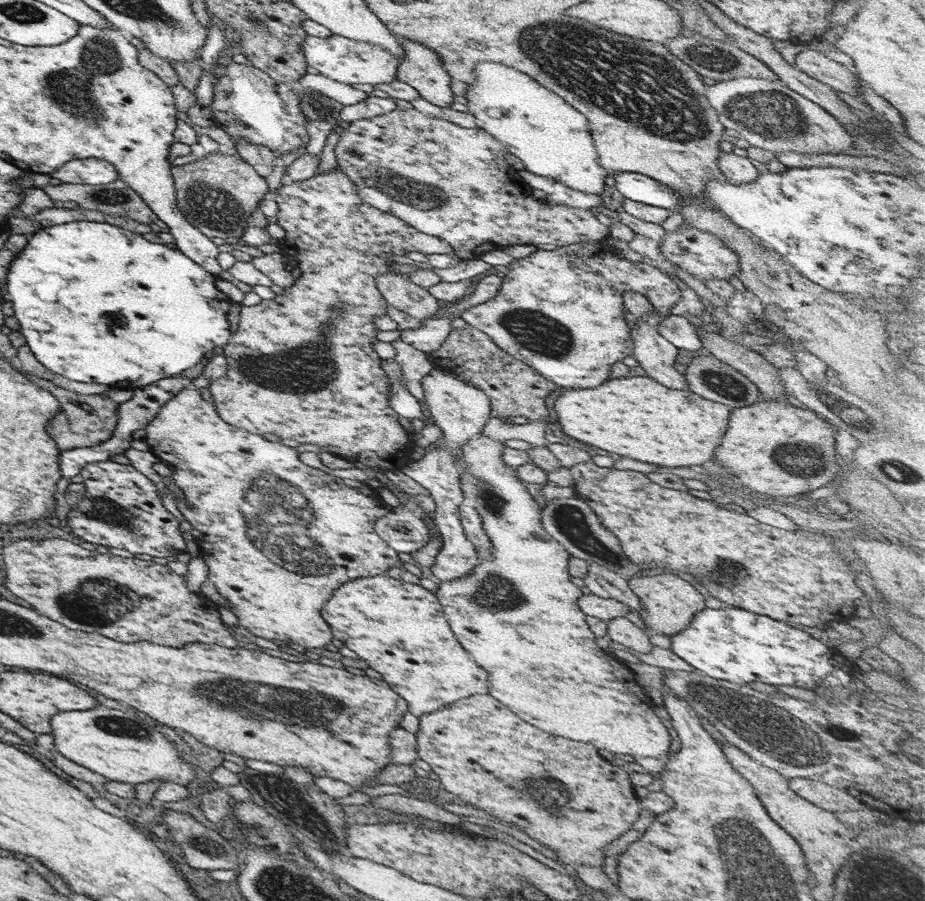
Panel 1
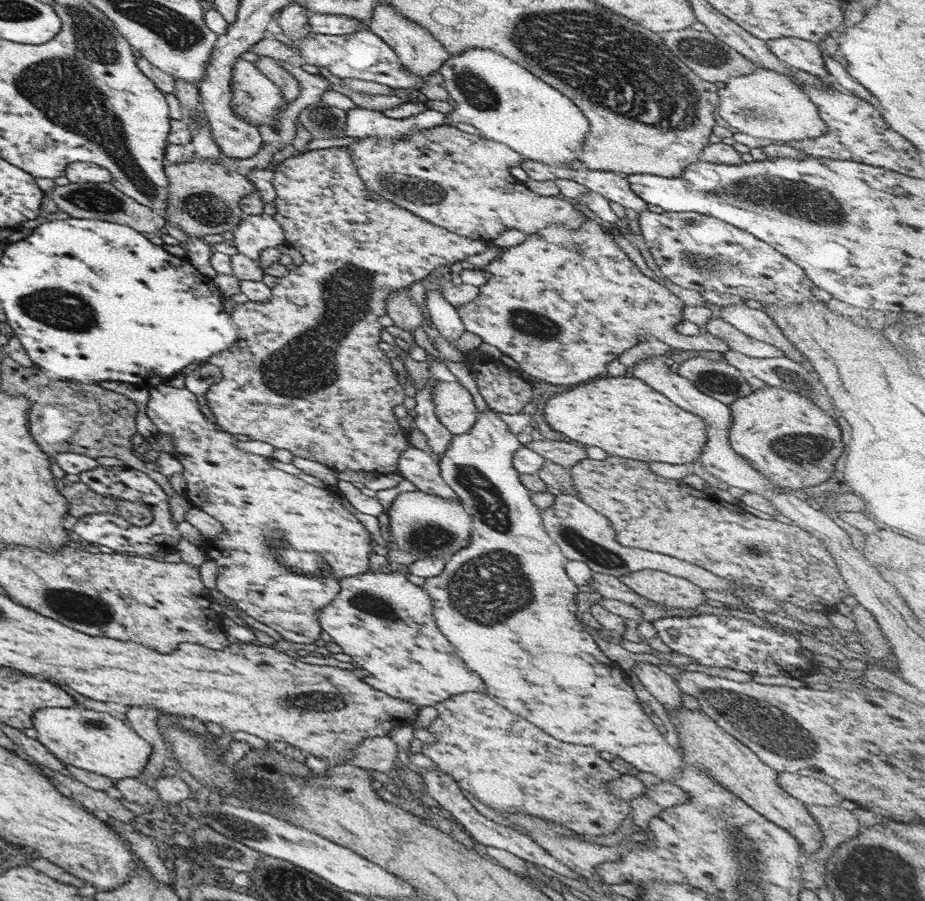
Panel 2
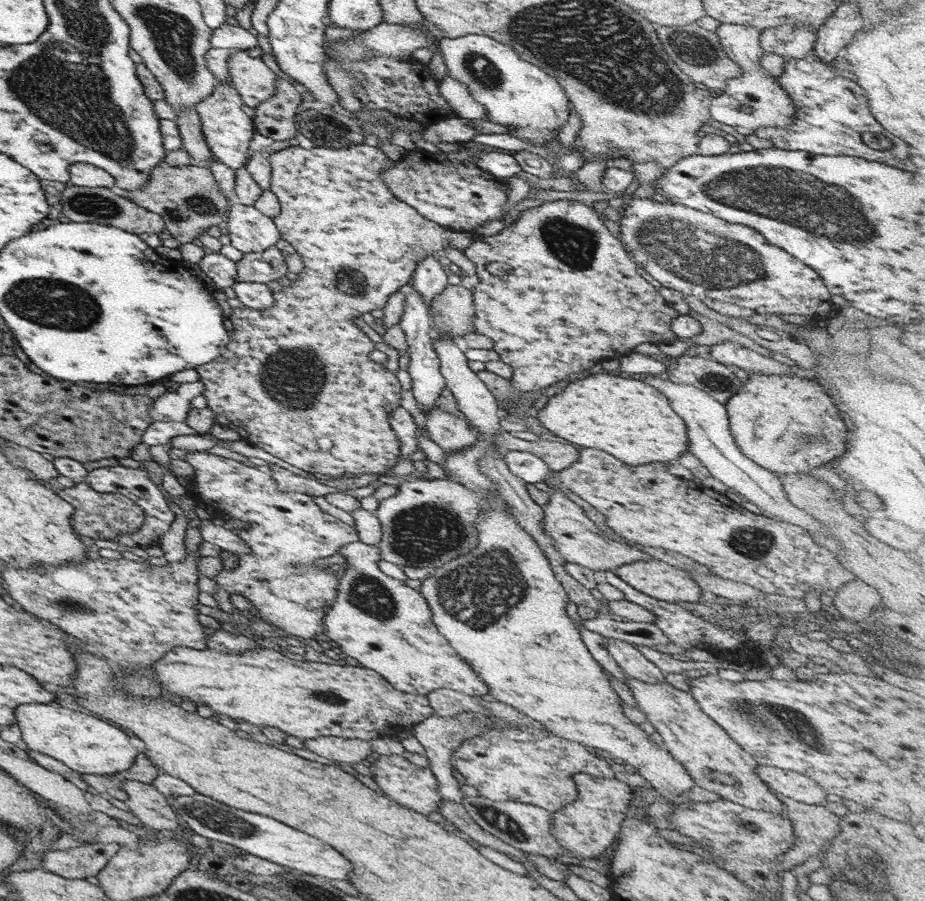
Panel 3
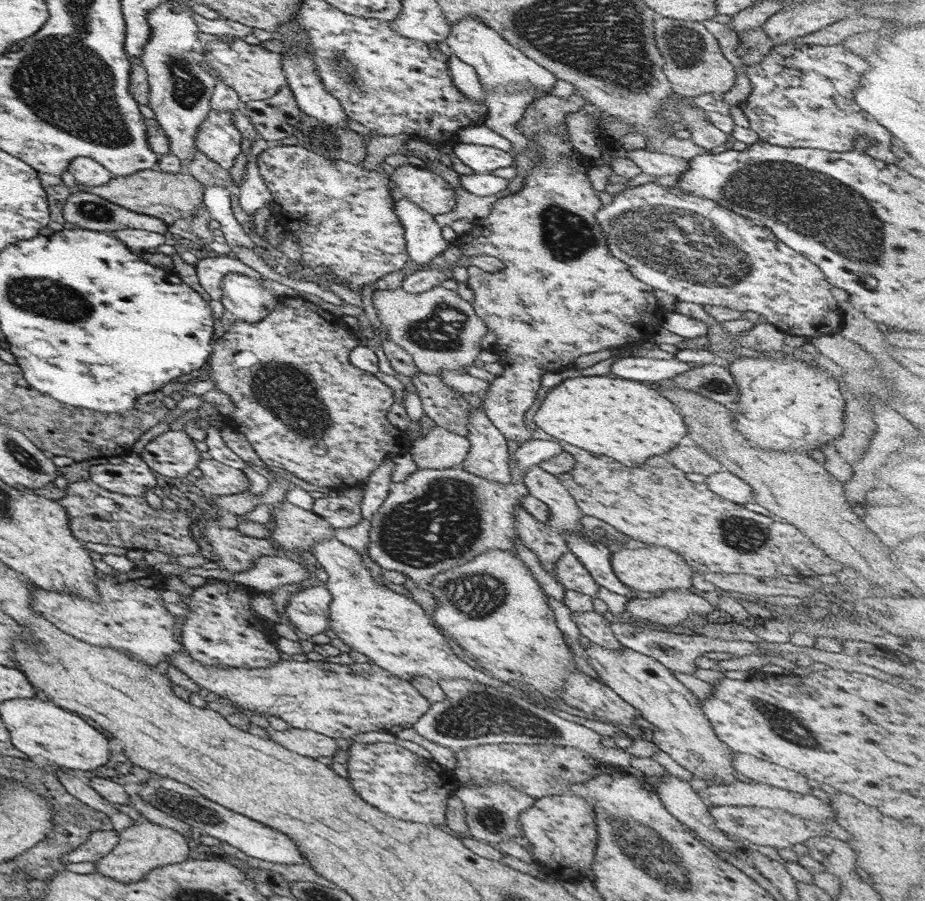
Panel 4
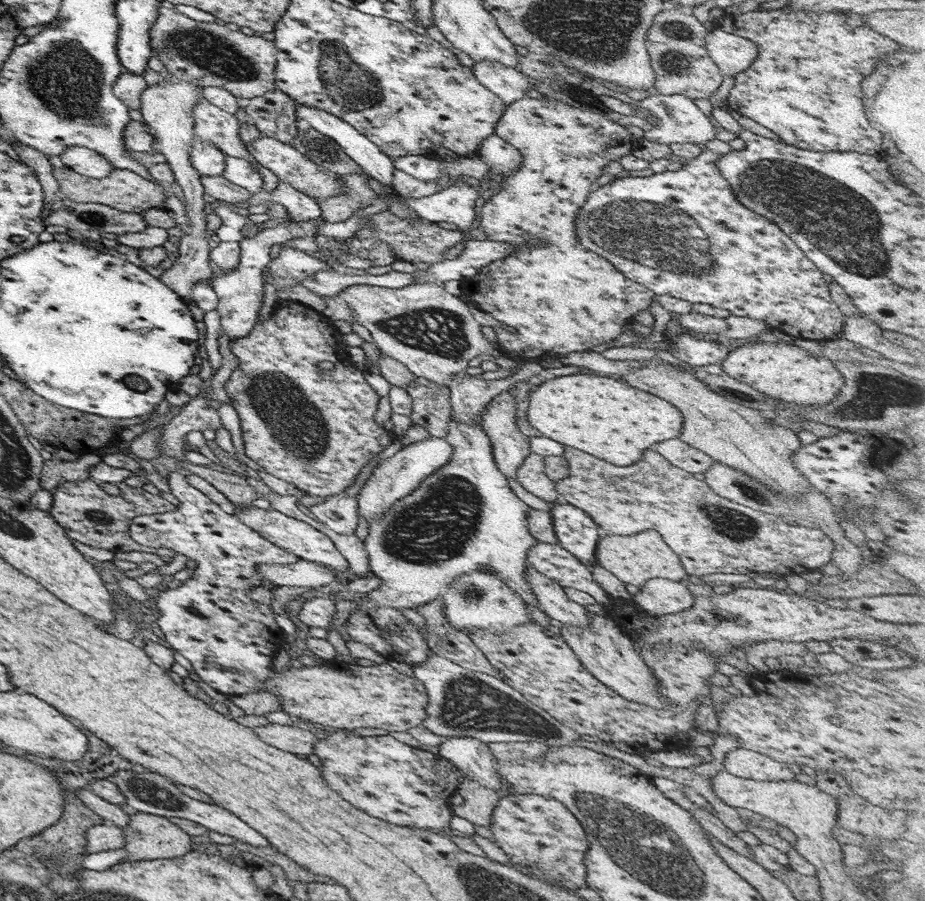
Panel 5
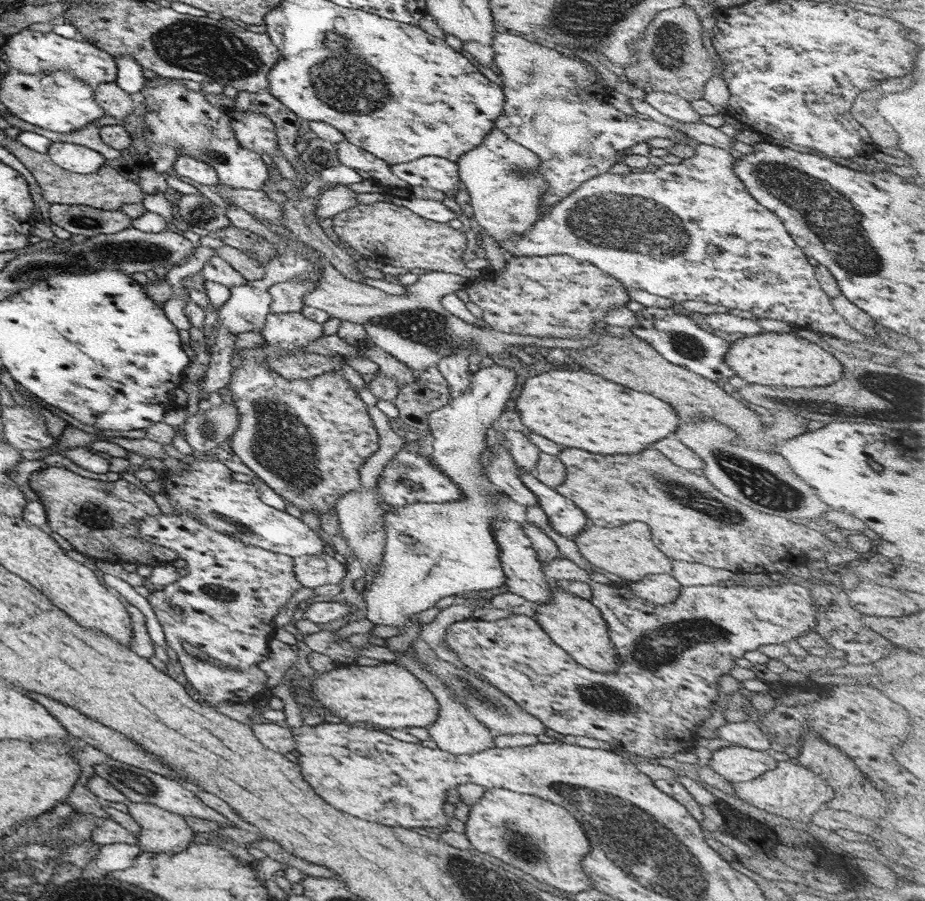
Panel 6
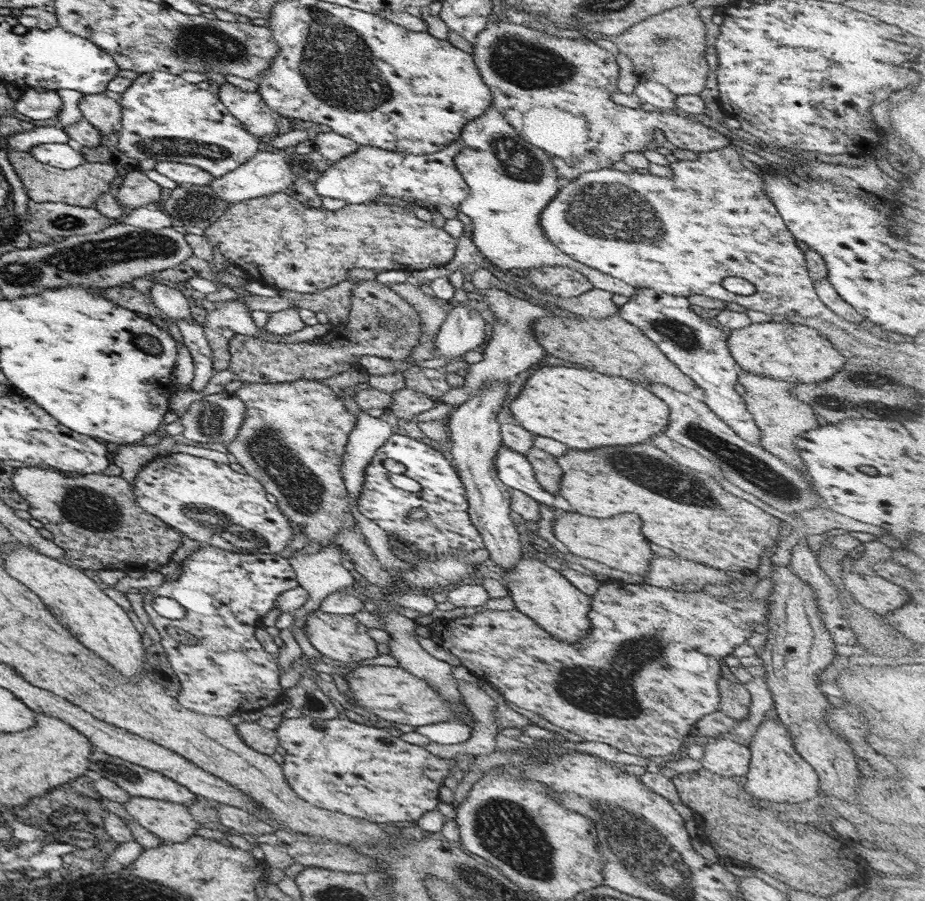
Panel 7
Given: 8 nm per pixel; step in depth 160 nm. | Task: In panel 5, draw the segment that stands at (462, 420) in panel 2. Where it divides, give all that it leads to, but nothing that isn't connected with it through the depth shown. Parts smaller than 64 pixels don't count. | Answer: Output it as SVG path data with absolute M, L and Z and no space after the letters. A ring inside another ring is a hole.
M429 437L422 441L411 443L399 449L393 456L381 462L377 468L373 468L371 476L365 480L358 493L354 496L357 503L357 514L366 522L376 520L378 516L390 508L393 502L408 496L408 494L421 485L423 479L433 474L437 468L441 468L451 458L452 446L443 438Z

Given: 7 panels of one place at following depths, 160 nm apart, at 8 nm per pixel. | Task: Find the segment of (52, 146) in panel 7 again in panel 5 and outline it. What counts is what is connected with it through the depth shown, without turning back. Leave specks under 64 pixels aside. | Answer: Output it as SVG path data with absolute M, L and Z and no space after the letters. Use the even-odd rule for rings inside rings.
M83 147L64 148L58 157L65 167L89 178L105 178L113 168L101 154Z

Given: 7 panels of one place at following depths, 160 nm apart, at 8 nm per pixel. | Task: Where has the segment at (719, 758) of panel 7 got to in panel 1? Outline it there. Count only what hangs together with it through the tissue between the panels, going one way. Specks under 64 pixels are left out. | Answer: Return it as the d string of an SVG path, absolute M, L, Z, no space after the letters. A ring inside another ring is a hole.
M795 777L787 780L787 786L797 796L833 814L849 811L853 808L863 809L862 803L855 797L819 781Z

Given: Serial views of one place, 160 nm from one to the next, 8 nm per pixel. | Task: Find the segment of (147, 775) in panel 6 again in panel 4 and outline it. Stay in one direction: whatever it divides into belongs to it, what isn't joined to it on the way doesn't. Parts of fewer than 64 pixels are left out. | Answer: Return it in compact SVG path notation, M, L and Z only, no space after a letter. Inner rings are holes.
M142 782L138 787L133 787L129 790L134 791L145 802L149 803L152 808L167 814L169 817L178 819L190 828L193 826L202 834L217 838L217 840L223 840L225 844L235 846L237 850L245 852L247 856L281 864L301 864L305 862L303 856L297 852L295 844L287 836L283 836L283 834L279 834L279 832L275 832L275 830L271 830L271 828L267 828L267 826L263 826L259 822L253 822L253 820L241 814L225 809L223 806L207 800L201 795L197 798L190 798L166 788L155 785L149 786L146 782Z

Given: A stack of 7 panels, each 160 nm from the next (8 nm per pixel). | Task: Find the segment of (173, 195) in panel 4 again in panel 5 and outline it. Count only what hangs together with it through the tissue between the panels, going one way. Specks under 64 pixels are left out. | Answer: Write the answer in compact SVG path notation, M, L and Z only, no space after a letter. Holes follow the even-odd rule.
M52 167L52 175L57 181L60 193L63 198L72 200L73 202L93 202L105 204L115 210L137 213L146 208L161 208L163 209L163 194L167 192L167 188L157 183L151 183L138 174L125 169L112 168L105 178L89 178L76 172L70 168Z

